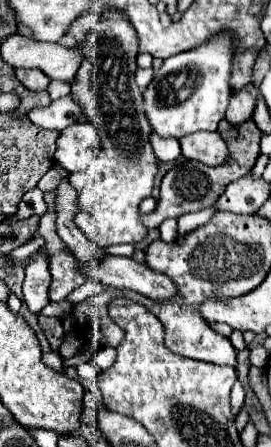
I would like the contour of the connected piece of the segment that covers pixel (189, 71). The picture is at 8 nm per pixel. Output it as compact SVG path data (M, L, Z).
M233 33L209 37L195 49L169 57L157 71L153 81L143 93L145 113L151 129L161 137L183 137L195 131L217 131L217 123L225 117L231 87L231 63L237 39Z

